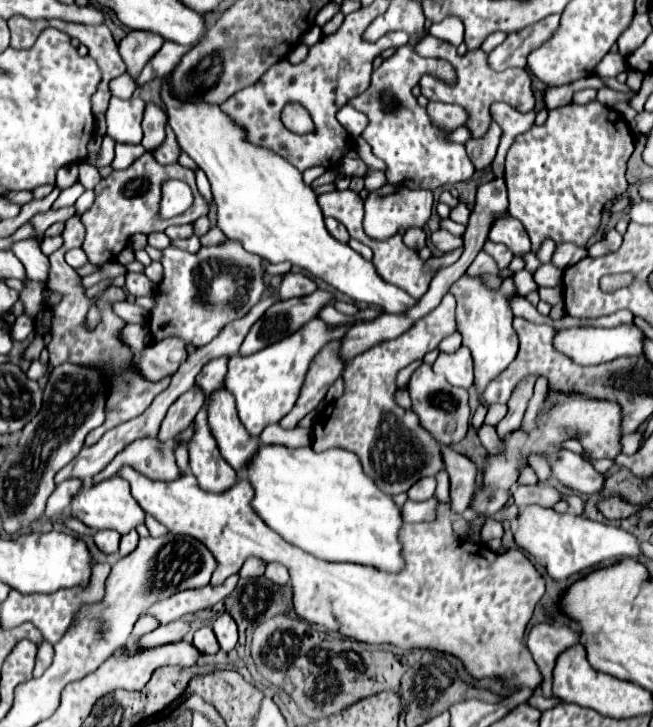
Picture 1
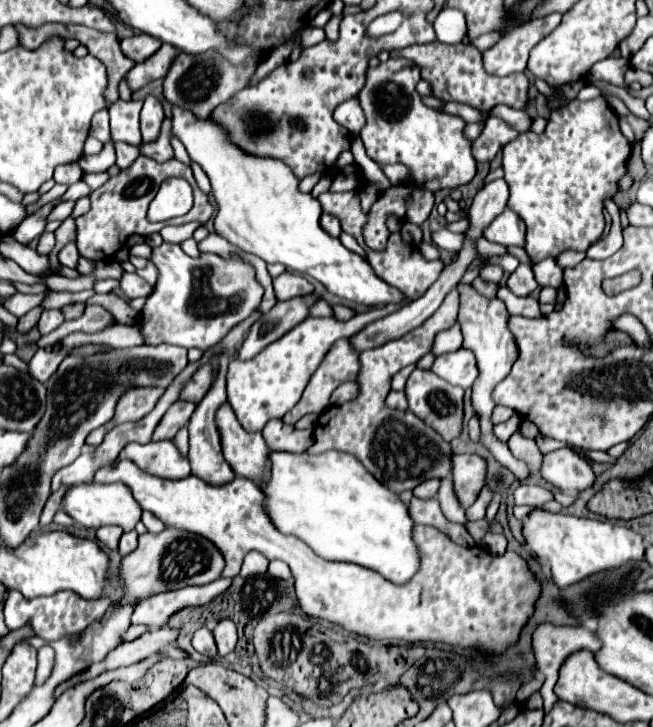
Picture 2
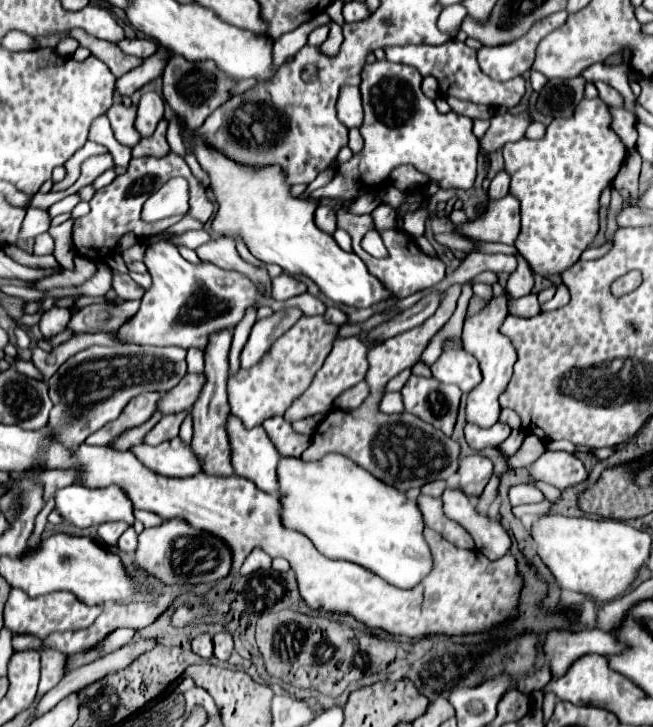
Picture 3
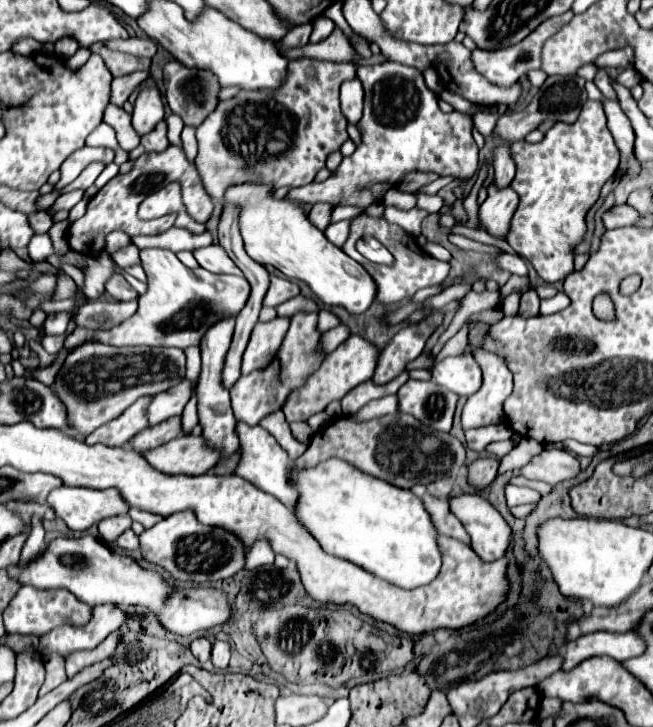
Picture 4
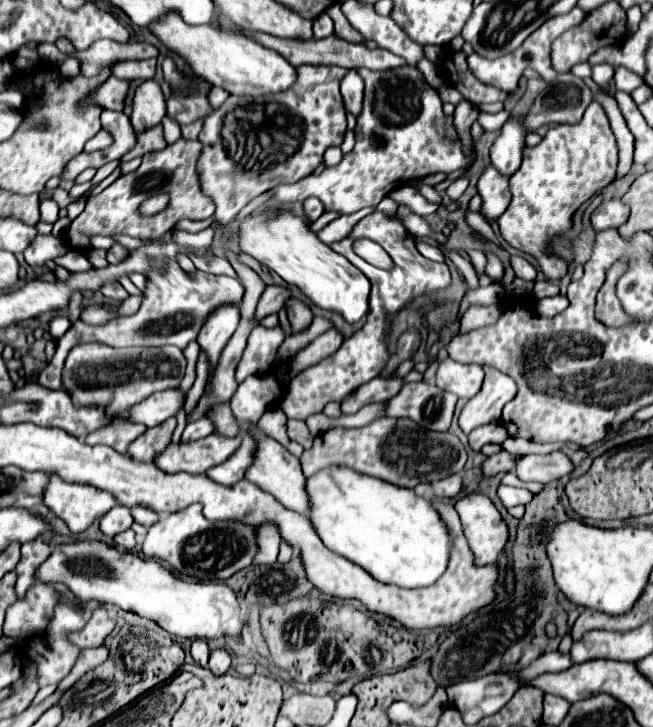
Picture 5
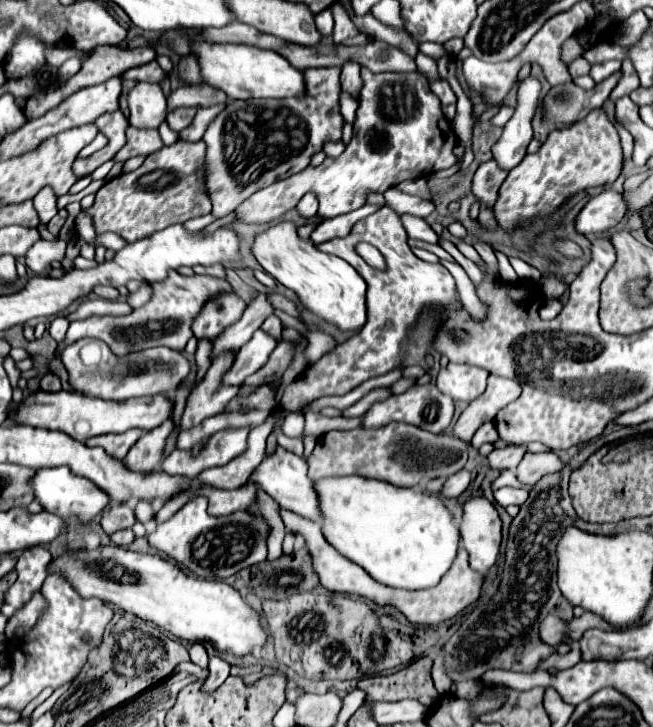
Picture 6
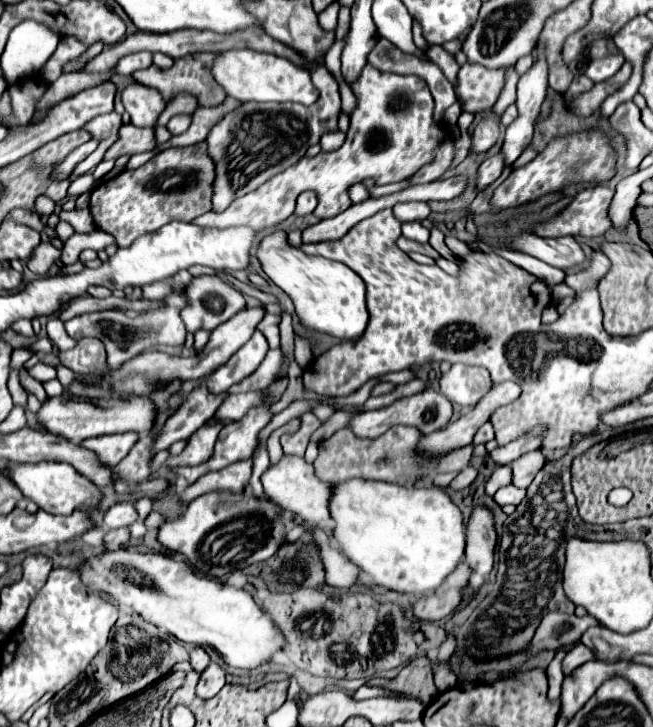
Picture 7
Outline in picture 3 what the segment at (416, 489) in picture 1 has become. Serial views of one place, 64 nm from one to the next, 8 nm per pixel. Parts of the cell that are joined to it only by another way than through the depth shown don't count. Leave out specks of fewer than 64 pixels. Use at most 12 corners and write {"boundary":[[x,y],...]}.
{"boundary":[[428,482],[420,488],[420,494],[440,498],[446,482]]}

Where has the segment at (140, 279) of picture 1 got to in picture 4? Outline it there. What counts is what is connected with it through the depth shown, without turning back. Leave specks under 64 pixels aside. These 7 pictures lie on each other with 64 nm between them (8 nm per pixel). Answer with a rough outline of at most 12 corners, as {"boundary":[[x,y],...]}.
{"boundary":[[112,274],[106,292],[114,300],[136,300],[122,274]]}

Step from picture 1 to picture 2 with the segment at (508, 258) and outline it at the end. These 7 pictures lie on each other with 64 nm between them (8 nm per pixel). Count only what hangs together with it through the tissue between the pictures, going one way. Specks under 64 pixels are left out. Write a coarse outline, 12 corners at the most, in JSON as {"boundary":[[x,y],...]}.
{"boundary":[[478,240],[480,256],[504,256],[508,250],[500,244]]}

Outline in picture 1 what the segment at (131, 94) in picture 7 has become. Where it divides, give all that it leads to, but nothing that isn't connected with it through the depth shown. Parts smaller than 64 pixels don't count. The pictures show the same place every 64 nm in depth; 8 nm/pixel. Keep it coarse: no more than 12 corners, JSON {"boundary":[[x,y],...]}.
{"boundary":[[146,106],[142,146],[154,152],[166,138],[166,114]]}

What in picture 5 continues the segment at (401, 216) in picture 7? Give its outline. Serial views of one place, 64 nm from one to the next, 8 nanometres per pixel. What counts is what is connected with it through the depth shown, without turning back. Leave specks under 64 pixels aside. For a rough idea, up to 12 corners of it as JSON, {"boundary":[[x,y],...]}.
{"boundary":[[412,186],[388,194],[396,204],[406,204],[414,214],[428,216],[438,204],[428,202]]}

